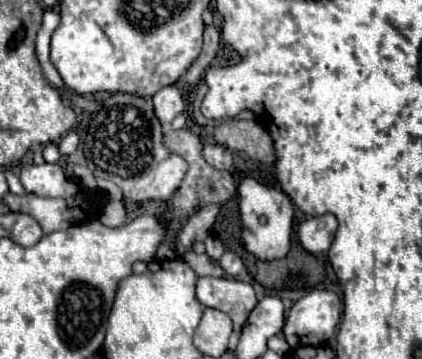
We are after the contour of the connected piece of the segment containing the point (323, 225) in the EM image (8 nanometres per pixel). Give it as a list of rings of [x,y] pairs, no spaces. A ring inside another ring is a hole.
[[[324,214],[324,216],[314,216],[304,220],[298,226],[298,238],[300,244],[314,256],[320,256],[324,252],[328,252],[332,238],[336,234],[338,222],[332,214]]]

